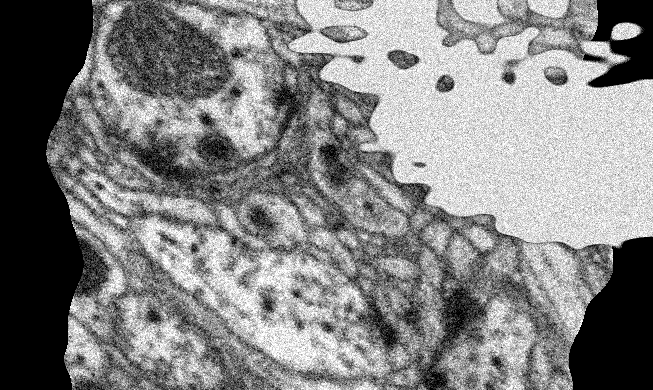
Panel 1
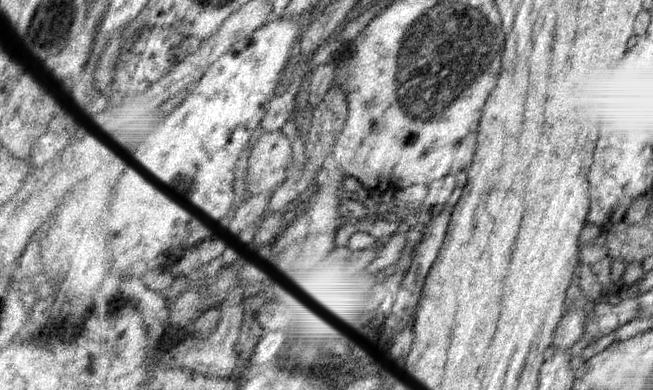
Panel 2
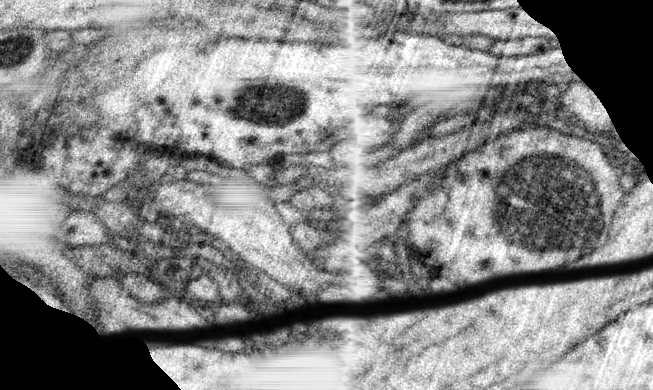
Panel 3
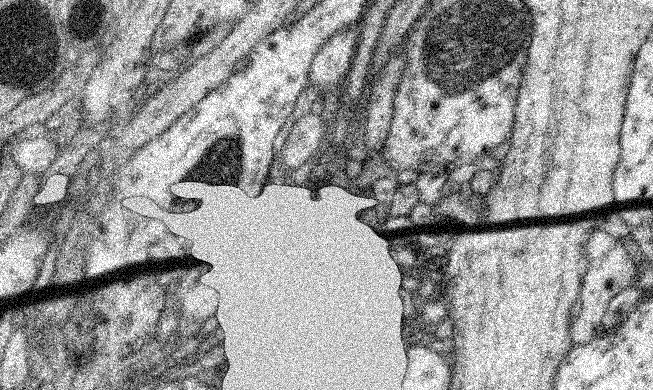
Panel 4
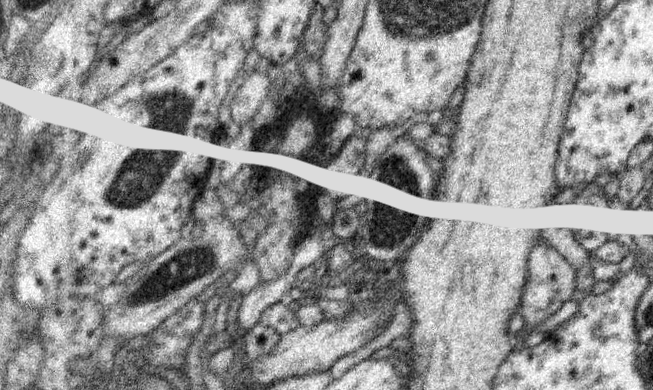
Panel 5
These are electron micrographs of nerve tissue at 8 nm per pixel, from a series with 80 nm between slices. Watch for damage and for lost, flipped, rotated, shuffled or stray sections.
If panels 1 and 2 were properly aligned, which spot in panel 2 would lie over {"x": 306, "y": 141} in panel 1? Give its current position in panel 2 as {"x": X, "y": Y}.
{"x": 344, "y": 207}

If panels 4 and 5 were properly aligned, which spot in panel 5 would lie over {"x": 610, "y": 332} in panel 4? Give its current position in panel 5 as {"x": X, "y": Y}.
{"x": 557, "y": 340}

